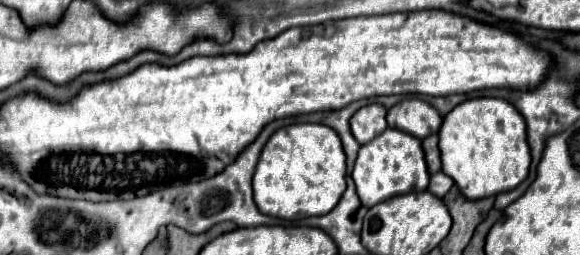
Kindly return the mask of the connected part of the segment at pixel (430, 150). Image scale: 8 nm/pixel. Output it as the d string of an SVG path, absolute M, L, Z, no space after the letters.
M431 134L429 138L423 140L423 150L425 150L425 160L427 160L427 166L429 166L429 174L437 174L441 170L437 140L439 140L437 134Z

